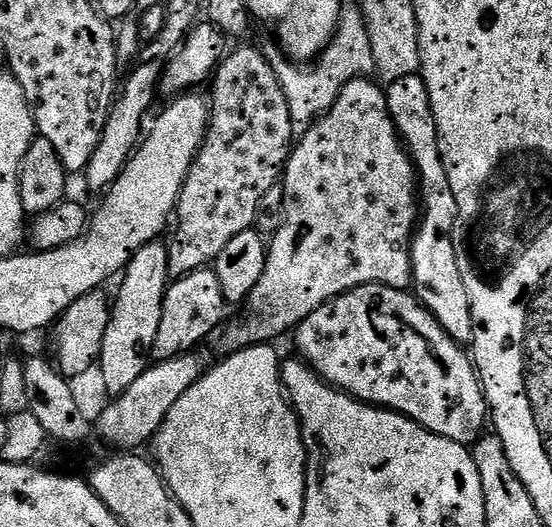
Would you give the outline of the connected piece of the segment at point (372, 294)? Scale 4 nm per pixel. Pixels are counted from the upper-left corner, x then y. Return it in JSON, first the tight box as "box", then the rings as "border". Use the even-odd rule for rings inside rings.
{"box":[295,284,490,446],"border":[[[381,284],[358,286],[354,290],[343,292],[341,296],[334,297],[330,302],[318,306],[318,310],[314,310],[314,314],[310,314],[295,328],[295,336],[296,348],[301,352],[297,353],[302,357],[304,363],[317,376],[323,378],[327,384],[331,384],[332,387],[339,388],[340,391],[348,393],[355,400],[362,400],[366,404],[374,404],[377,408],[386,408],[389,412],[401,412],[403,416],[408,416],[414,422],[418,422],[426,430],[430,430],[442,438],[450,438],[450,442],[458,442],[465,446],[471,446],[481,436],[485,435],[486,425],[490,420],[490,413],[488,411],[488,402],[484,399],[484,390],[480,386],[480,377],[477,373],[473,357],[465,351],[459,342],[454,338],[450,338],[450,334],[446,334],[446,330],[436,321],[434,314],[430,314],[427,308],[416,299],[411,291],[382,286]]]}

